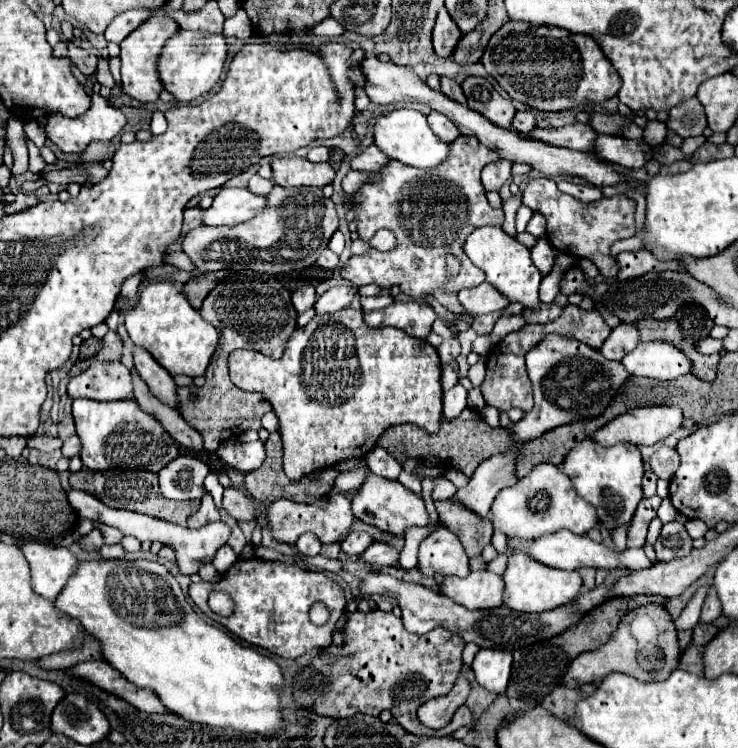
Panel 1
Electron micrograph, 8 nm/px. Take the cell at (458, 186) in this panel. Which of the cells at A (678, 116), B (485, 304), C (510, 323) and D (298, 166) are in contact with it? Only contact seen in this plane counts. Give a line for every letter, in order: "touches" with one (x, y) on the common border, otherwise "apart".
A: apart
B: touches (464, 288)
C: apart
D: apart

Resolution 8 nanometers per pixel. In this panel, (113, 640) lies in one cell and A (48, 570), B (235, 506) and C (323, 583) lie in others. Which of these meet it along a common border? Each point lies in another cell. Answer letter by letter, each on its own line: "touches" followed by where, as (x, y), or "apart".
A: touches (67, 581)
B: apart
C: touches (215, 623)

